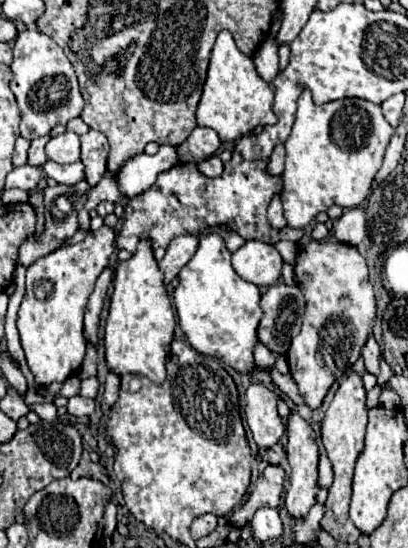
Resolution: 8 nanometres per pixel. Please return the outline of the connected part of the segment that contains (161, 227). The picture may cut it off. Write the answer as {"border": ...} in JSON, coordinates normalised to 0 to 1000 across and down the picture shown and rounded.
{"border":[[[571,277],[571,288],[551,299],[551,310],[532,325],[512,325],[488,314],[483,299],[429,299],[385,321],[385,332],[350,354],[316,365],[301,391],[301,412],[287,427],[287,453],[331,460],[341,438],[365,438],[375,456],[385,449],[409,453],[424,431],[483,427],[517,409],[561,409],[600,438],[645,438],[674,445],[684,438],[733,442],[743,420],[689,416],[669,420],[654,405],[654,376],[674,350],[689,350],[689,321],[650,314],[654,292],[605,296],[591,281]]]}

